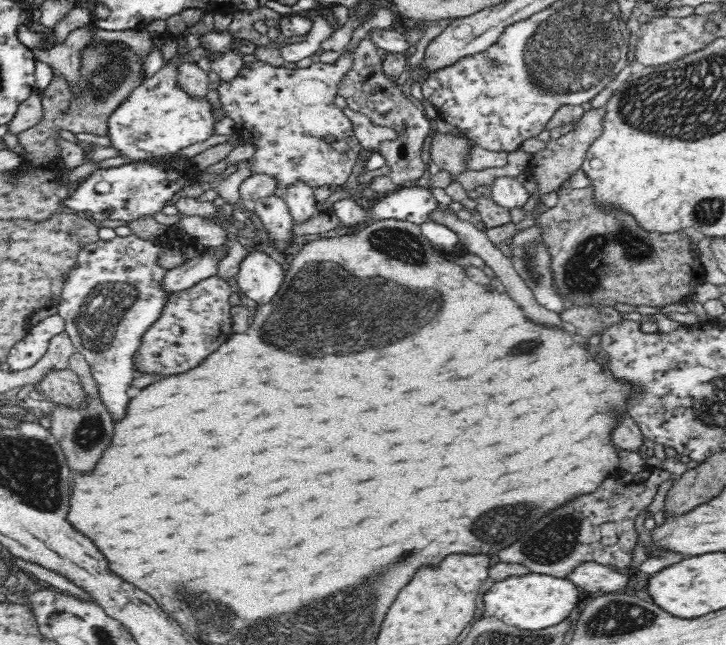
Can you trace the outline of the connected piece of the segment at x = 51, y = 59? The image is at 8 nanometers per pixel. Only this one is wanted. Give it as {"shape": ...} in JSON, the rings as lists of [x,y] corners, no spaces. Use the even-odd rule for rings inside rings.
{"shape":[[[90,24],[74,29],[63,43],[53,45],[48,50],[31,49],[36,60],[46,62],[55,73],[61,74],[65,78],[75,96],[78,96],[81,51],[85,48],[87,42],[96,39],[91,29],[93,27]]]}

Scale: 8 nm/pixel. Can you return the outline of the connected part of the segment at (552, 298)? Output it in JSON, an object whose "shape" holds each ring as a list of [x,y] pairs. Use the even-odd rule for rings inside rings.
{"shape":[[[535,225],[518,232],[509,246],[510,260],[516,272],[532,289],[538,303],[560,314],[565,310],[564,303],[553,283],[551,256],[547,246],[541,241],[542,233],[544,233],[543,228]]]}

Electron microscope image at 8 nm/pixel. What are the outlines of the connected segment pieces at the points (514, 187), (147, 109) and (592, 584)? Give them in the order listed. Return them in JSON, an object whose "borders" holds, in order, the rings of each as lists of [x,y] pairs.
{"borders":[[[[510,176],[495,178],[487,187],[486,194],[496,204],[507,209],[523,207],[530,198],[528,190],[517,180],[517,177]]],[[[205,12],[204,18],[198,24],[187,27],[183,34],[176,38],[178,42],[176,55],[152,77],[140,83],[140,86],[137,86],[110,116],[107,136],[110,137],[111,147],[116,148],[122,158],[139,161],[153,156],[176,154],[182,148],[192,146],[196,142],[204,142],[214,134],[213,124],[222,113],[216,111],[205,96],[204,98],[188,96],[177,83],[179,71],[176,69],[179,59],[199,46],[201,36],[213,31],[213,16],[214,13]]],[[[594,561],[583,562],[565,576],[572,580],[575,586],[588,590],[590,594],[604,594],[617,592],[626,587],[631,578],[632,571],[616,569]]]]}

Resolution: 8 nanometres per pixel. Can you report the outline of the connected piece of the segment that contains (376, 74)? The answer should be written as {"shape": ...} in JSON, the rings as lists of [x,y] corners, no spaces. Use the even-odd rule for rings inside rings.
{"shape":[[[369,37],[362,39],[358,46],[354,49],[354,62],[350,66],[350,70],[346,72],[346,76],[340,80],[338,84],[339,94],[342,95],[347,102],[347,107],[354,112],[360,112],[364,116],[368,117],[370,121],[376,126],[386,126],[386,128],[392,128],[398,133],[398,137],[394,140],[382,141],[379,144],[379,153],[385,158],[385,165],[390,168],[390,171],[385,176],[374,177],[370,181],[370,187],[378,196],[388,195],[394,190],[398,190],[400,186],[409,186],[415,183],[421,182],[426,167],[422,161],[422,146],[424,146],[424,140],[430,135],[430,120],[426,114],[419,110],[418,106],[415,106],[410,99],[408,99],[400,86],[396,84],[396,79],[388,77],[382,69],[382,58],[377,53],[378,49]]]}

